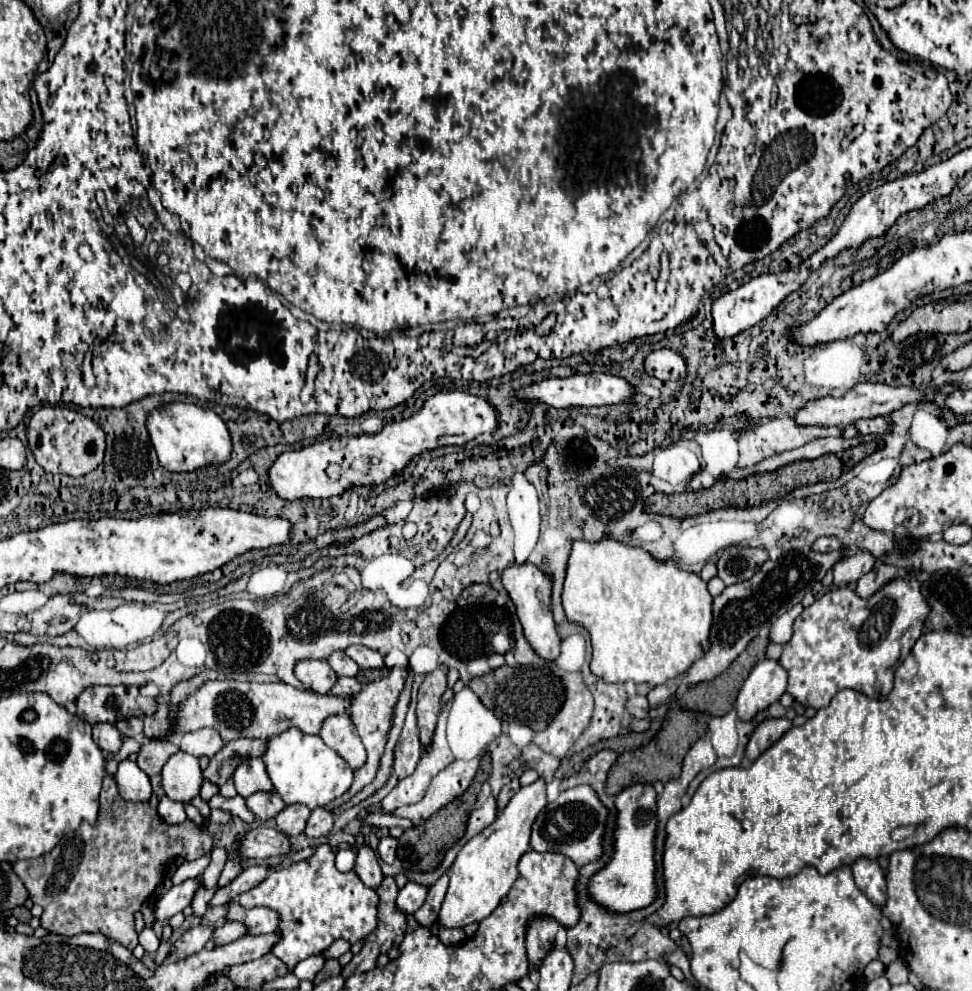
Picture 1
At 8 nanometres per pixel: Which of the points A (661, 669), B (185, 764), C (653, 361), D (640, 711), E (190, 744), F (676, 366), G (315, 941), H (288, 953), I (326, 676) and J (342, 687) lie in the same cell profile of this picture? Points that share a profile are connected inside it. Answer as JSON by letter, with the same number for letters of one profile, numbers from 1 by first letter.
{"A":1,"B":2,"C":3,"D":4,"E":5,"F":3,"G":6,"H":6,"I":7,"J":8}

